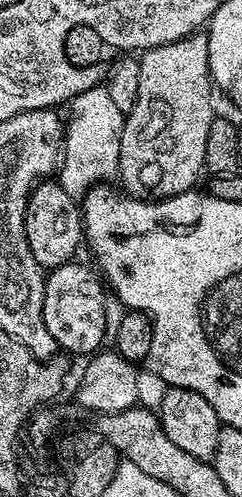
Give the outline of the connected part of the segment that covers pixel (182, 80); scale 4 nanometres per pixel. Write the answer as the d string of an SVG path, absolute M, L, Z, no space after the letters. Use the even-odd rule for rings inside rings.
M199 30L170 43L150 47L140 56L139 62L141 68L137 86L137 105L125 119L125 127L122 129L118 172L122 183L120 186L133 198L156 201L194 190L198 186L197 178L205 171L207 133L211 129L211 121L215 118L215 111L213 111L215 88L209 78L209 36L204 30ZM173 103L185 103L181 107L183 118L189 119L193 115L193 135L185 135L180 139L176 129L173 128L172 121L165 119Z

